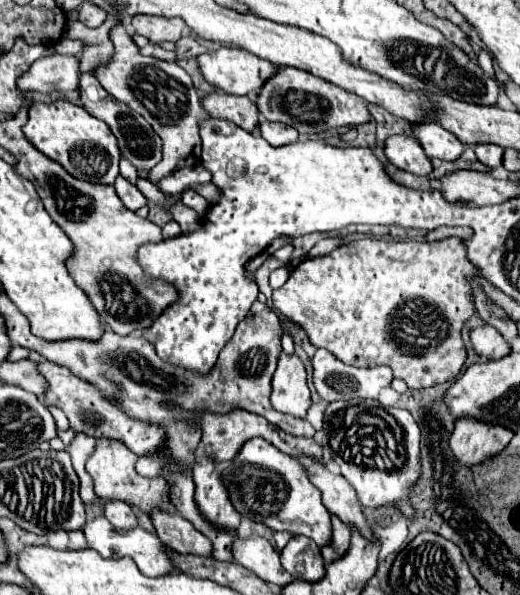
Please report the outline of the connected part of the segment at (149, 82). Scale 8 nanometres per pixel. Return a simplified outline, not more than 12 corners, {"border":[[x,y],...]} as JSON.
{"border":[[122,21],[114,55],[94,69],[112,97],[162,137],[158,185],[200,165],[208,115],[190,75],[142,55]]}

